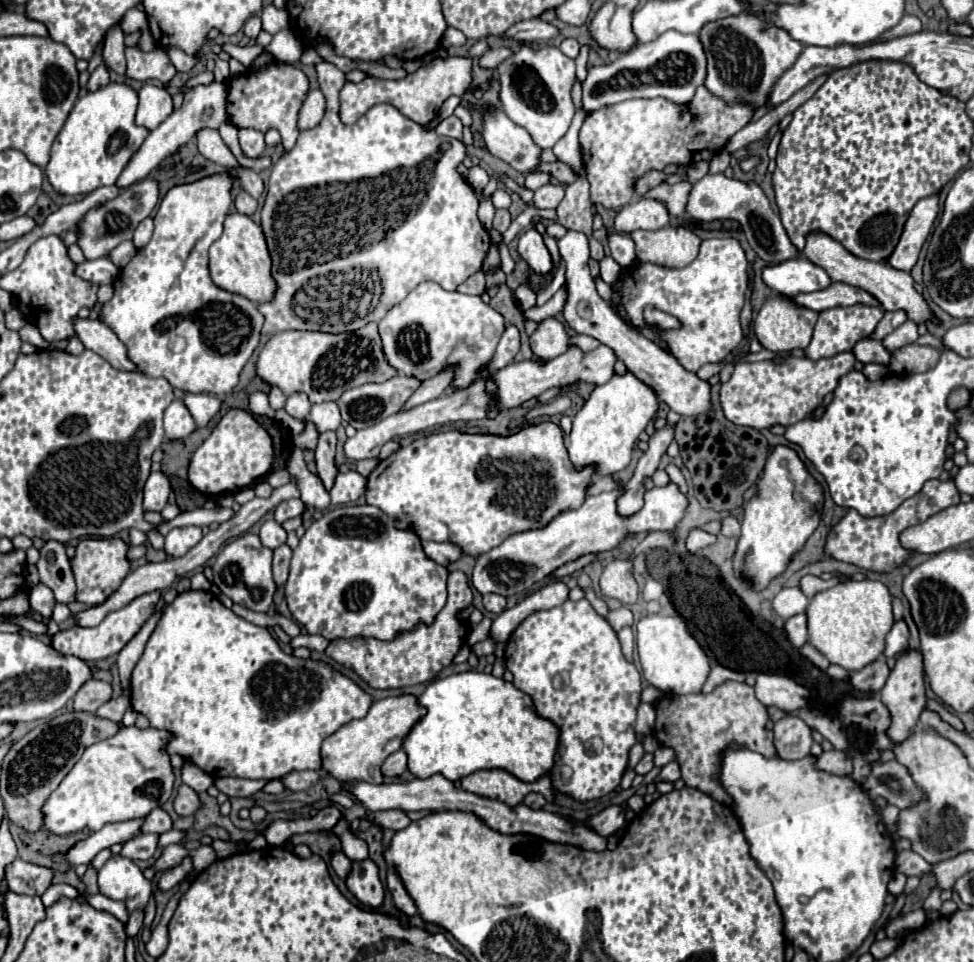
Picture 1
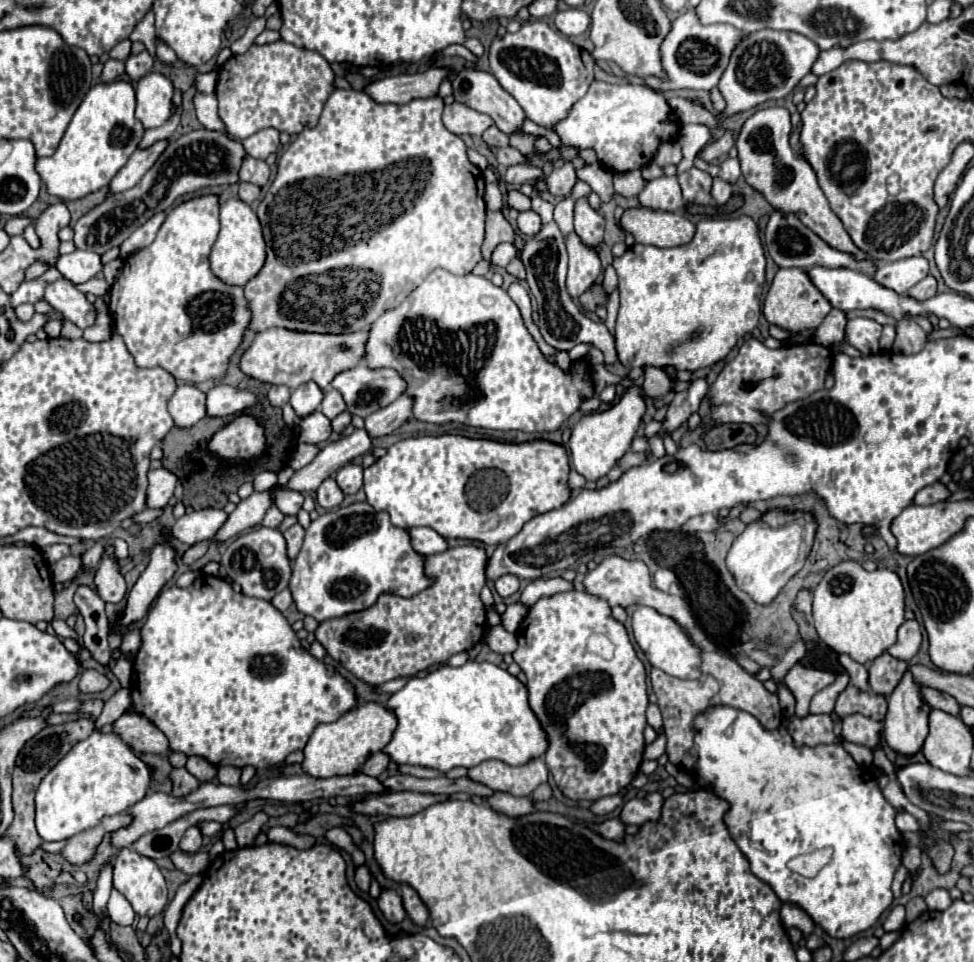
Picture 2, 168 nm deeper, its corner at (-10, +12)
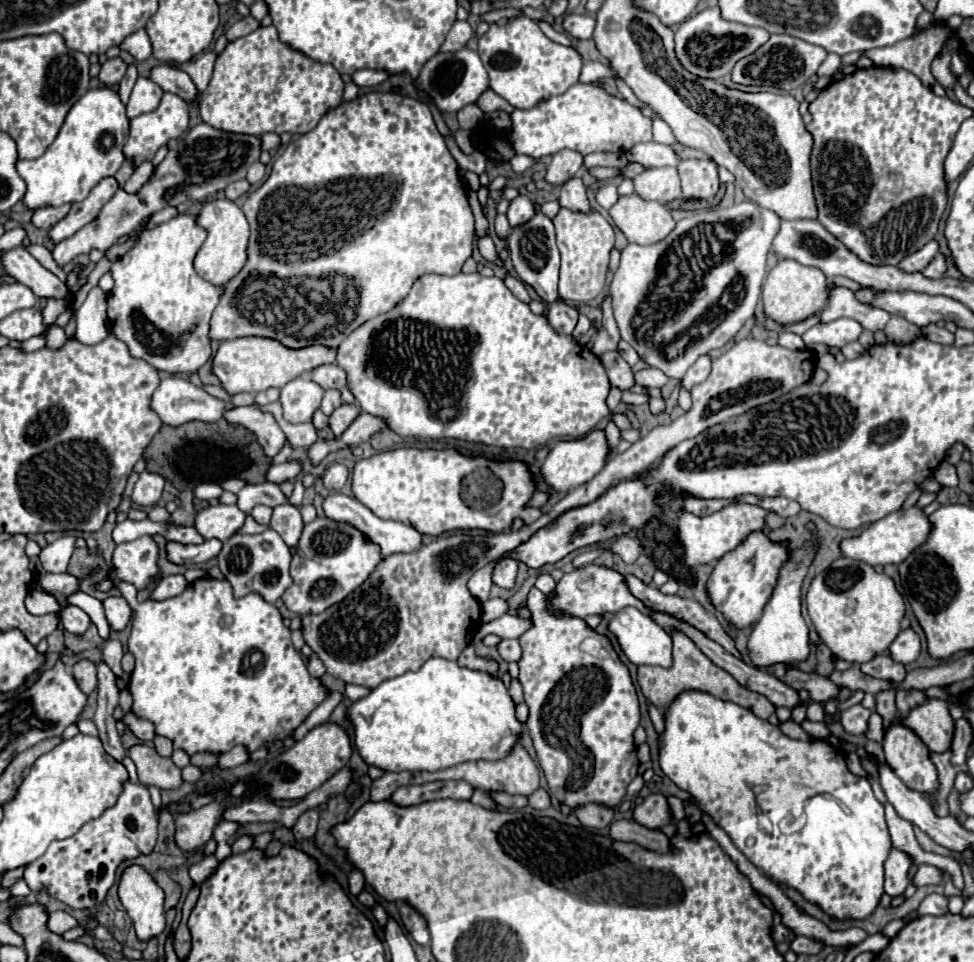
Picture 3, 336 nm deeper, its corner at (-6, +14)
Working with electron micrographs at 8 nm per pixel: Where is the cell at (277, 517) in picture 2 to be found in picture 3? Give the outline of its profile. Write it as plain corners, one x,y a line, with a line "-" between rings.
256,506
250,514
254,516
254,520
256,520
256,522
260,522
260,524
270,524
272,508
270,508
270,506

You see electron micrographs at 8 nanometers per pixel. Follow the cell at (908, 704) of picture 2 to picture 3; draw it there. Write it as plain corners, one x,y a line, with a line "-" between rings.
902,716
884,732
884,754
888,766
908,788
936,794
938,778
936,768
928,758
930,752
926,744
902,724

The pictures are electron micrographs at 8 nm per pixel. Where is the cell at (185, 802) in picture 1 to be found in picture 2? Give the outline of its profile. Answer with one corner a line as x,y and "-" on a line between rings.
174,768
170,772
170,780
172,780
172,794
174,796
186,796
200,786
200,782
186,768

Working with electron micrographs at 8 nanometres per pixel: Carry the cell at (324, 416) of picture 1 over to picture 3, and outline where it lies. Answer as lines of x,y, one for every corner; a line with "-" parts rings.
326,390
326,392
324,392
324,398
322,398
322,404
320,404
320,410
322,410
324,414
332,414
340,404
342,404
340,392

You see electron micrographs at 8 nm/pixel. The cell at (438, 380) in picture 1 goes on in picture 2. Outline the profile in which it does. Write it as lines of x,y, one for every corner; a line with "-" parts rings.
400,396
390,406
376,410
374,414
364,418
364,430
370,438
382,438
396,432
412,414
412,400
408,396

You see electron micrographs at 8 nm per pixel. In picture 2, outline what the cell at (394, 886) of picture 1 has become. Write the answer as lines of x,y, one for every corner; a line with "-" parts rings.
402,884
402,902
404,902
406,914
410,916
410,920
416,926
426,926
428,924
428,908
424,906
424,902
416,894
416,890
410,888
408,884

